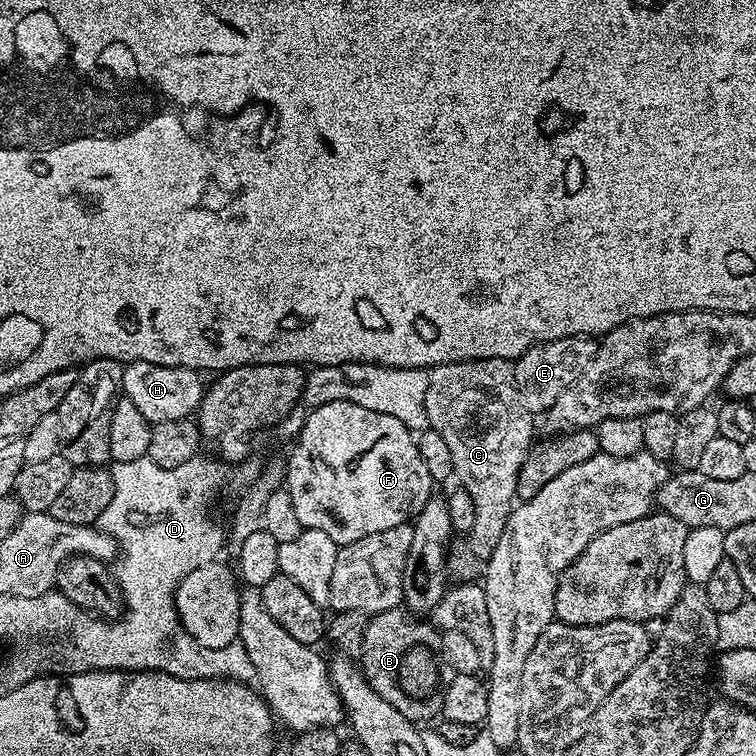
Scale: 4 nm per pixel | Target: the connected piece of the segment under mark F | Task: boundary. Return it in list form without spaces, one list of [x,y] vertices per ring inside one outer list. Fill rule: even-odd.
[[[336,401],[328,402],[325,405],[313,407],[305,415],[304,425],[300,435],[295,437],[292,448],[292,457],[286,461],[286,487],[290,498],[294,498],[294,511],[298,514],[298,522],[310,530],[322,530],[322,534],[327,534],[334,538],[338,546],[358,542],[358,538],[366,538],[366,534],[378,534],[378,530],[390,530],[394,526],[402,526],[416,519],[416,516],[426,506],[426,502],[433,499],[434,481],[430,478],[430,470],[426,470],[426,462],[422,462],[422,454],[418,454],[416,436],[413,429],[408,428],[398,418],[390,418],[390,414],[378,414],[378,410],[368,410],[367,408],[355,405],[354,402]]]

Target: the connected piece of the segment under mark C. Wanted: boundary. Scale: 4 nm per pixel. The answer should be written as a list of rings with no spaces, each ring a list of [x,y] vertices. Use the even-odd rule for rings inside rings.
[[[486,358],[435,365],[428,372],[426,414],[428,428],[442,434],[446,446],[450,449],[450,458],[454,458],[454,476],[459,487],[465,488],[470,498],[474,498],[476,521],[470,533],[471,550],[478,558],[487,558],[492,555],[494,546],[498,546],[498,538],[502,538],[502,530],[506,530],[506,522],[517,503],[518,470],[528,457],[534,443],[532,437],[534,416],[526,410],[520,397],[513,361]]]

